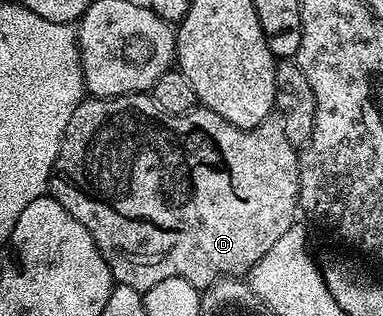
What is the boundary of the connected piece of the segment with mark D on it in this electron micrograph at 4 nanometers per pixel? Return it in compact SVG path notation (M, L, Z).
M144 92L119 94L113 98L88 96L76 105L66 124L61 150L56 163L52 165L52 176L48 179L47 193L54 200L58 200L58 204L62 204L62 208L66 208L66 212L70 212L70 216L74 216L74 220L78 220L78 224L86 228L86 232L90 232L110 268L113 279L119 285L143 292L154 288L154 284L162 284L162 280L181 278L203 292L221 278L240 278L247 275L254 268L254 264L258 264L258 260L262 260L262 256L266 256L266 252L270 252L274 243L297 221L300 204L299 171L300 156L297 147L292 146L290 140L286 140L286 131L282 129L282 120L278 116L269 116L262 120L262 124L243 130L222 120L218 112L203 108L191 110L189 114L167 114L165 110L158 109L154 100Z

